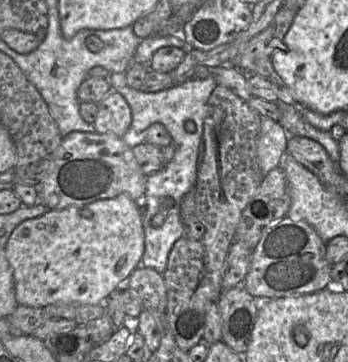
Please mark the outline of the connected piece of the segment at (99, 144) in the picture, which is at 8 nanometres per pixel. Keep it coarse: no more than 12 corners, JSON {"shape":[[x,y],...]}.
{"shape":[[73,131],[37,184],[49,210],[145,194],[132,148]]}

